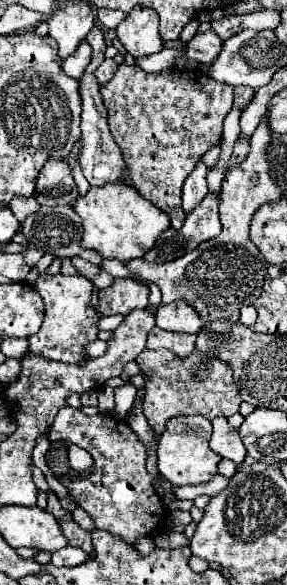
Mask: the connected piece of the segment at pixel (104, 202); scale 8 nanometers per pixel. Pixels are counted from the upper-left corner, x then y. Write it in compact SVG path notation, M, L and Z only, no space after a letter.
M103 185L91 187L85 195L81 195L75 203L75 211L83 223L83 239L81 247L99 251L101 257L129 261L143 257L147 249L153 247L155 239L169 229L169 217L161 213L149 199L141 197L131 185Z

